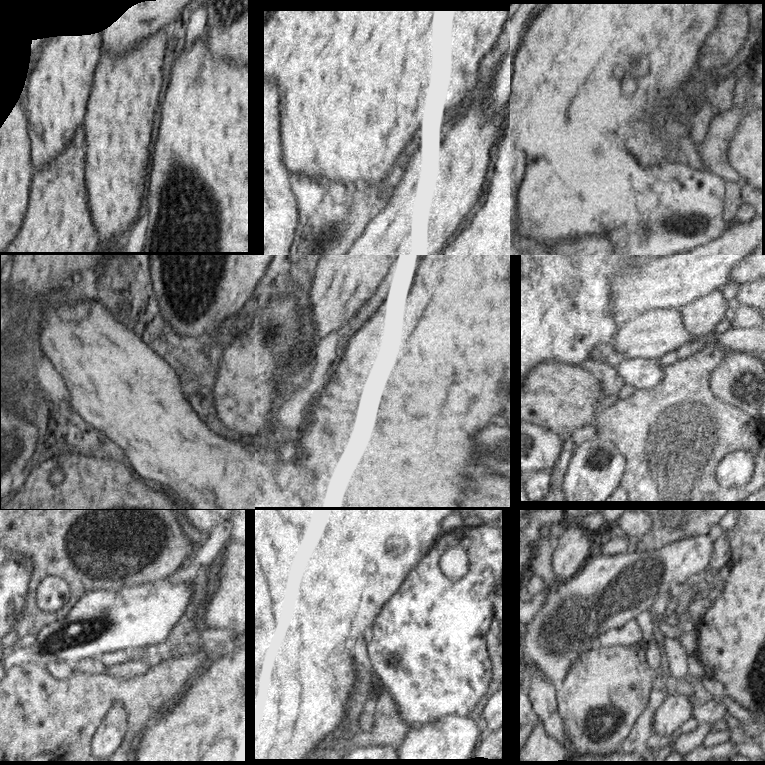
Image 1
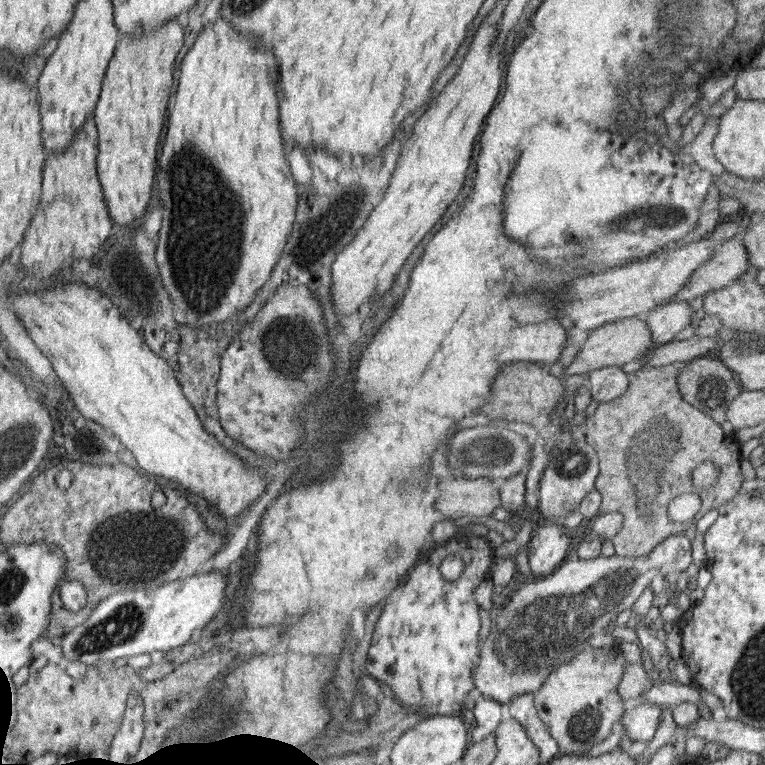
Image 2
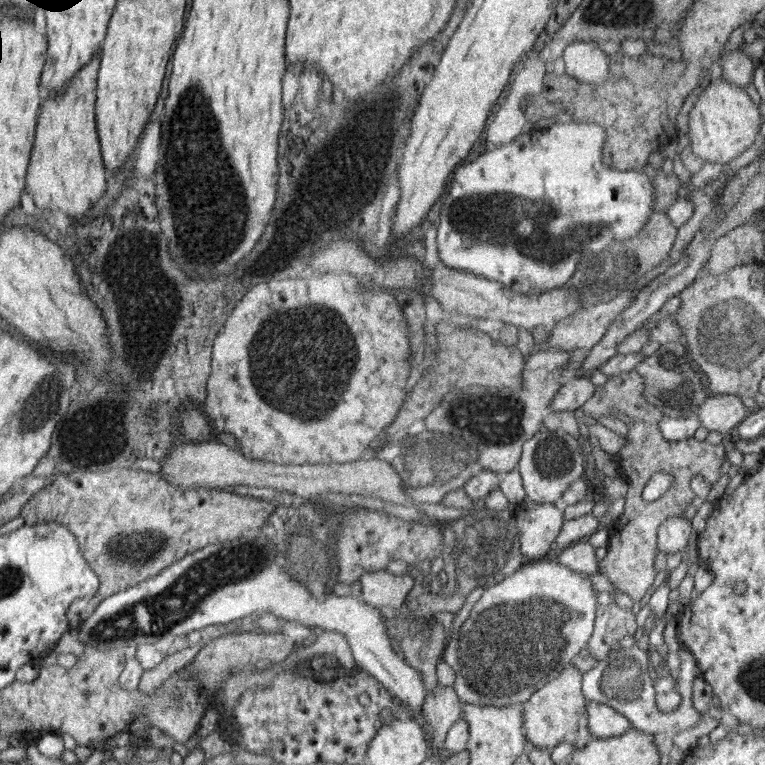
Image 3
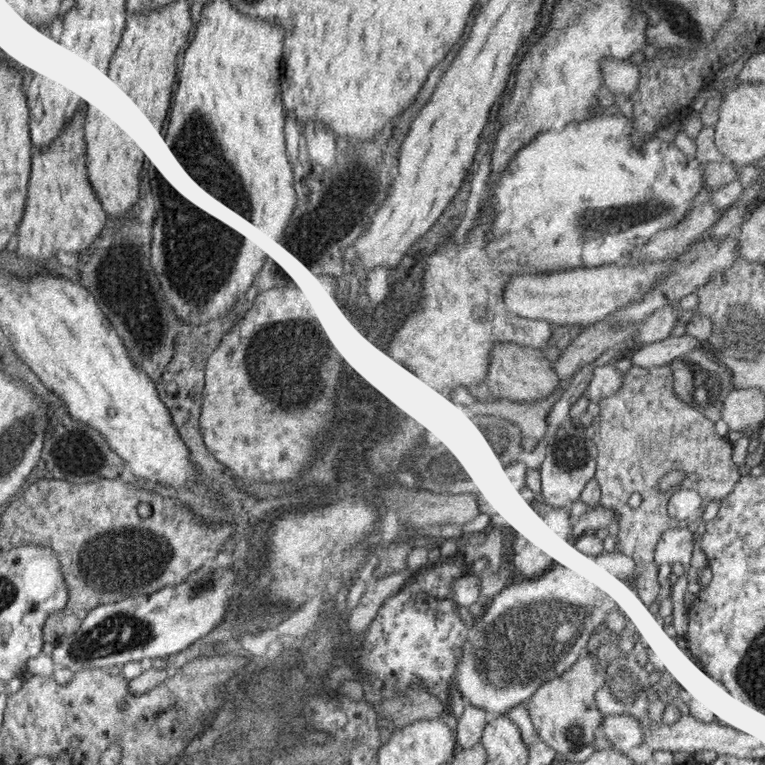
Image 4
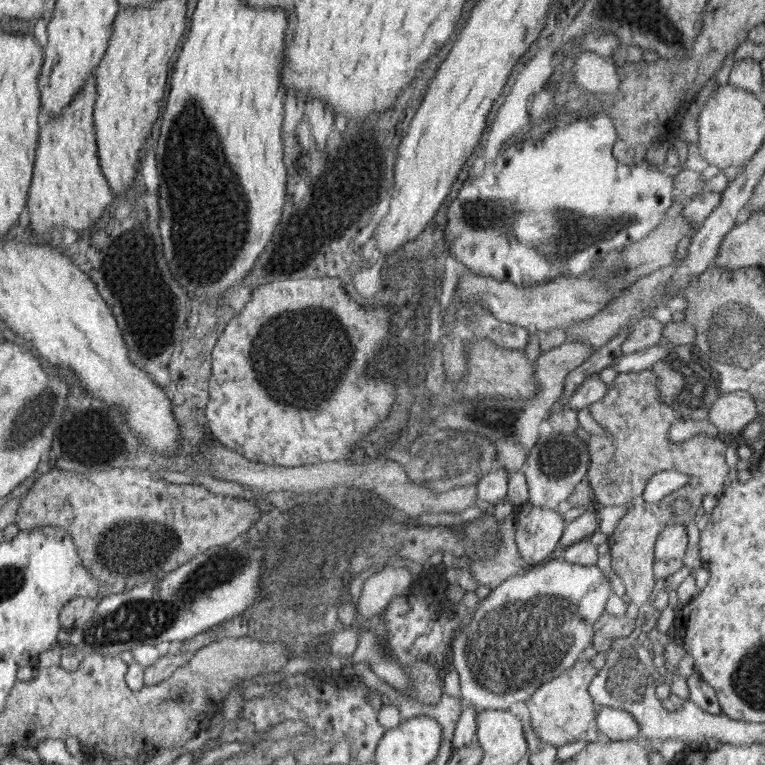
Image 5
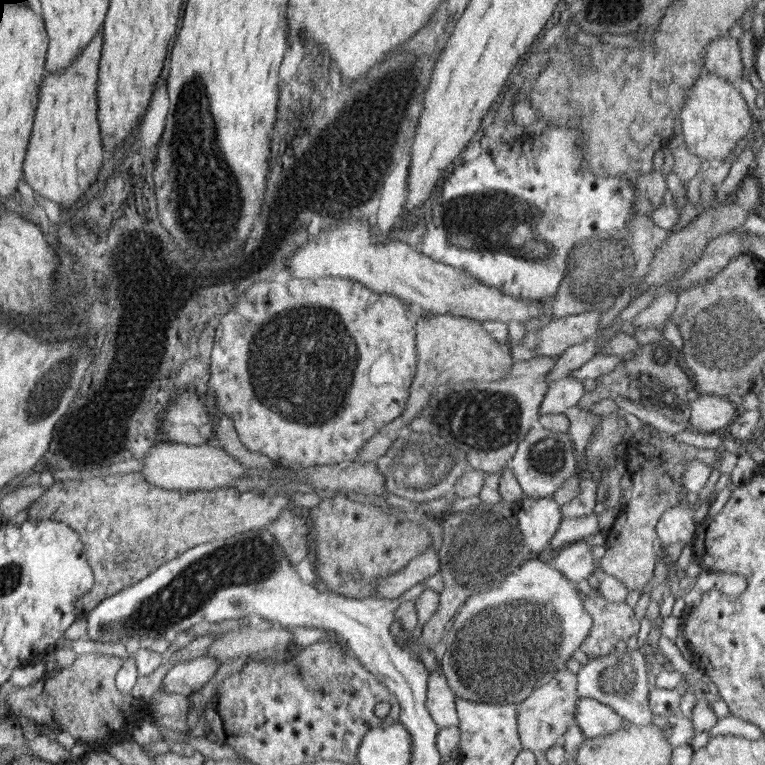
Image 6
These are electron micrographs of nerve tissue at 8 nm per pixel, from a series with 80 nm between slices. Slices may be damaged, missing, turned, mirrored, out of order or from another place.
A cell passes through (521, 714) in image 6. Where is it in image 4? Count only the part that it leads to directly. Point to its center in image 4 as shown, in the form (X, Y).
(564, 714)

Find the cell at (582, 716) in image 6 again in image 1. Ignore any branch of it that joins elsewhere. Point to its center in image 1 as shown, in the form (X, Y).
(676, 710)

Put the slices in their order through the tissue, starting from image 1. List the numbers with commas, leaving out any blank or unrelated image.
1, 2, 4, 5, 3, 6

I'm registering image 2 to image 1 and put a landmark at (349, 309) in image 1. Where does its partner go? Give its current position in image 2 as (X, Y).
(360, 315)

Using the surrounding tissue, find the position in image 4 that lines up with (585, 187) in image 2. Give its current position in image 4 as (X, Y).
(592, 180)

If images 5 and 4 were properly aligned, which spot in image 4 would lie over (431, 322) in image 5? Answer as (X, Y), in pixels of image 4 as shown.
(439, 313)

